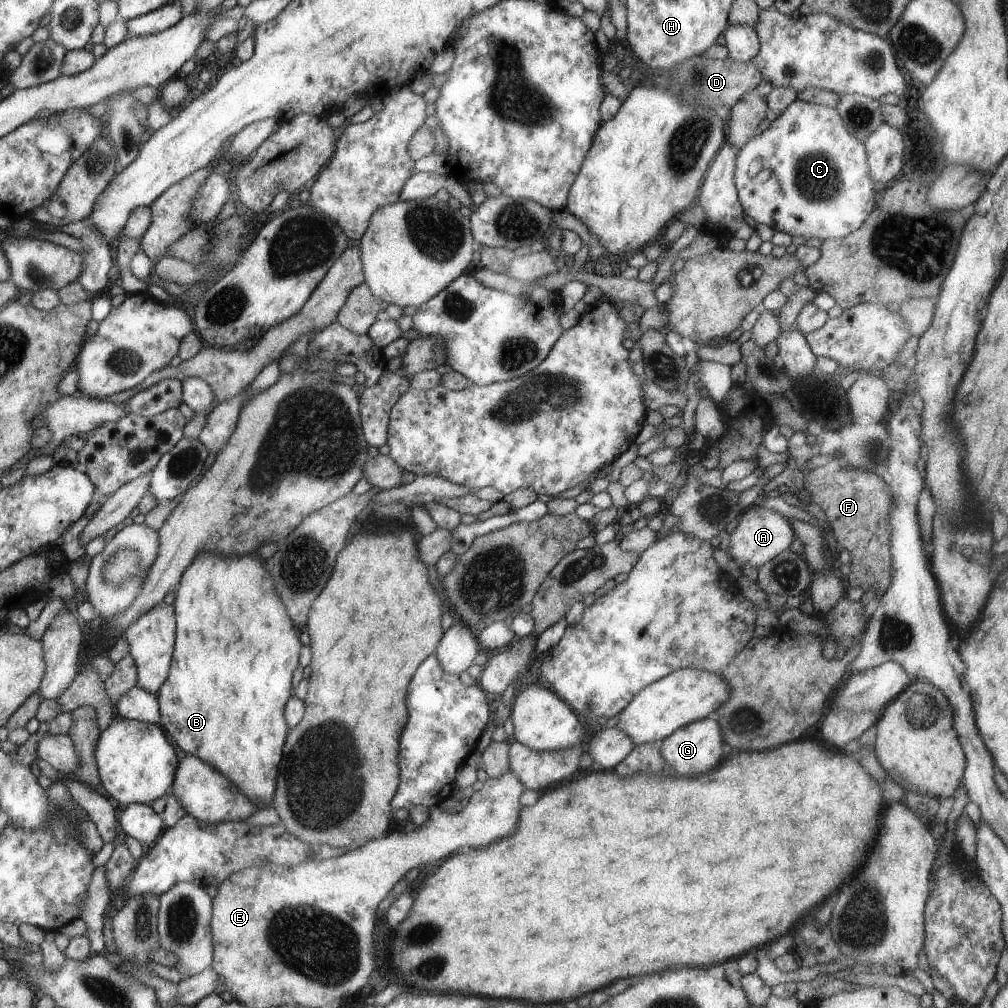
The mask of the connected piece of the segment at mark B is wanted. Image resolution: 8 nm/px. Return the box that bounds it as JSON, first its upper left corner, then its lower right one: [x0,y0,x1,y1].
[156,552,300,808]

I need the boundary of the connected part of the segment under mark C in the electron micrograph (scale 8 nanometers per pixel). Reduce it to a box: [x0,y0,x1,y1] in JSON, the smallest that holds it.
[734,100,876,242]

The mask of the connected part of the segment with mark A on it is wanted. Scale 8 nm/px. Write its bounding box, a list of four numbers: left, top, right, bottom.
[726,503,797,569]

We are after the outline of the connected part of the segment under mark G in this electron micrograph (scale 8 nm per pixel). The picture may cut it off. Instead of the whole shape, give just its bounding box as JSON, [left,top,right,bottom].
[659,719,724,776]

